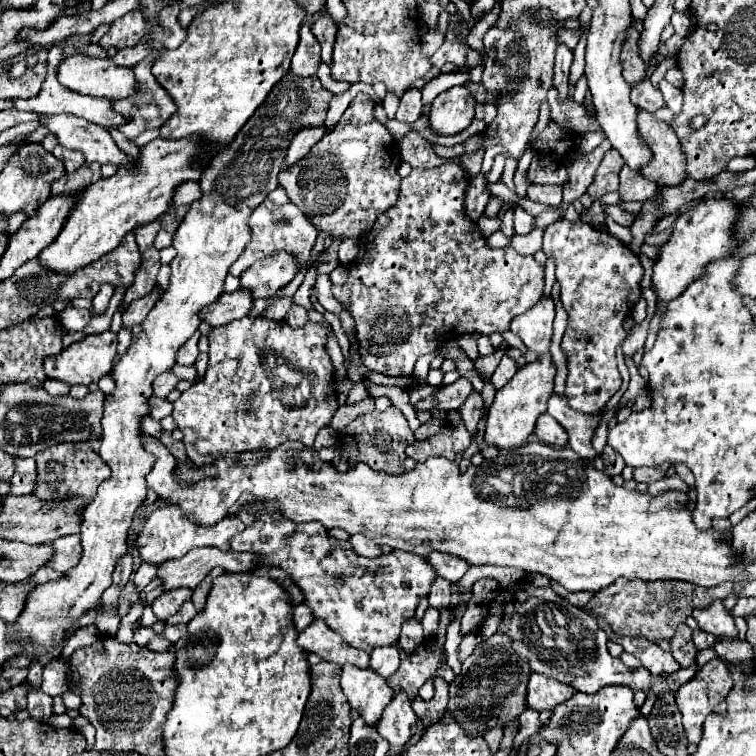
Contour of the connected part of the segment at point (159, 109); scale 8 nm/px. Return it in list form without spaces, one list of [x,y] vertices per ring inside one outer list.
[[[152,49],[152,53],[148,57],[144,57],[138,65],[134,65],[134,75],[138,77],[138,81],[142,81],[142,93],[134,93],[134,97],[128,97],[126,101],[112,101],[114,111],[122,113],[122,117],[126,117],[124,125],[118,125],[114,129],[118,129],[128,141],[134,141],[140,133],[144,133],[146,129],[158,129],[168,117],[170,113],[176,111],[176,105],[172,101],[172,97],[166,93],[166,89],[162,89],[156,81],[156,77],[152,75],[152,63],[156,61],[156,57],[160,55],[160,51]]]

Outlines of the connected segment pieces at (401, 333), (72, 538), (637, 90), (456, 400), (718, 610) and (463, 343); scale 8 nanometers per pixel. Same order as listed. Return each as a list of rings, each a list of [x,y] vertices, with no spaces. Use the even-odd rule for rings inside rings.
[[[444,163],[426,171],[412,169],[412,173],[402,179],[396,205],[382,213],[370,233],[360,239],[360,251],[348,267],[348,281],[340,287],[332,287],[332,295],[348,307],[356,321],[360,359],[368,369],[382,375],[410,375],[420,355],[432,353],[462,333],[502,333],[510,327],[512,313],[516,317],[540,301],[544,267],[540,267],[534,257],[520,255],[512,247],[486,247],[476,223],[466,217],[466,189],[468,179],[460,165]]]
[[[66,535],[66,537],[58,537],[56,541],[50,543],[52,549],[54,549],[54,557],[50,561],[46,561],[46,565],[42,567],[48,567],[48,569],[54,569],[58,573],[64,573],[68,569],[72,569],[78,559],[80,559],[80,537],[78,535]]]
[[[640,81],[638,85],[632,85],[632,101],[634,105],[638,105],[644,111],[654,113],[656,109],[660,109],[664,105],[662,101],[662,93],[658,89],[646,89],[646,85]]]
[[[460,377],[460,379],[456,379],[454,383],[450,383],[450,385],[446,385],[446,387],[440,387],[434,395],[430,395],[430,397],[426,397],[426,399],[420,399],[420,401],[414,405],[414,409],[416,409],[416,411],[420,411],[420,409],[422,409],[422,411],[438,409],[440,413],[454,411],[454,409],[458,409],[458,407],[464,403],[464,399],[468,397],[470,391],[472,391],[470,381],[464,379],[464,377]]]
[[[714,601],[708,609],[694,609],[692,617],[698,621],[700,629],[712,633],[718,639],[736,639],[738,629],[732,615],[724,609],[722,601]]]
[[[462,335],[460,339],[458,339],[458,343],[460,343],[460,347],[466,351],[466,355],[472,359],[472,361],[476,361],[478,359],[478,349],[476,349],[476,341],[470,337],[470,335]]]

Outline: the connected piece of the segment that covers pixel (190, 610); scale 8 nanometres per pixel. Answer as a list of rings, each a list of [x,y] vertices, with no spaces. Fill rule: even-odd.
[[[186,601],[184,605],[182,605],[182,609],[174,615],[174,617],[170,617],[170,619],[166,619],[166,625],[178,625],[178,623],[188,623],[188,621],[192,621],[192,617],[196,615],[196,609],[194,609],[194,605],[192,605],[192,601]]]

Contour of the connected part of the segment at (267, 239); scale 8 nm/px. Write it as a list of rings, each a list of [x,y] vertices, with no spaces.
[[[262,203],[262,205],[258,205],[258,209],[254,209],[248,225],[252,229],[252,241],[246,245],[242,255],[230,267],[230,273],[234,277],[240,277],[242,271],[246,271],[252,263],[256,263],[256,261],[260,261],[260,259],[264,259],[264,257],[268,257],[276,251],[286,251],[292,257],[296,257],[300,269],[310,261],[310,253],[312,253],[312,247],[316,243],[318,229],[294,203],[288,203],[288,205],[282,205],[282,207]]]

